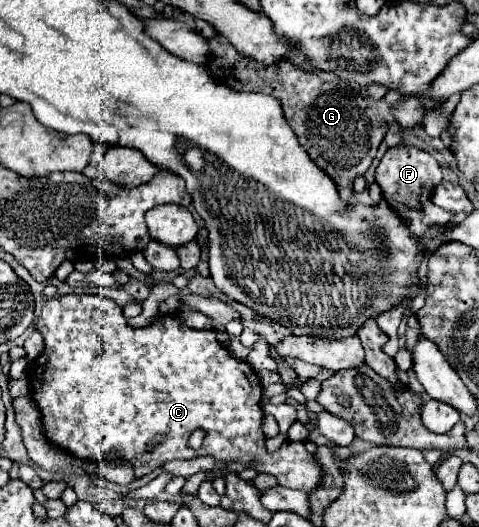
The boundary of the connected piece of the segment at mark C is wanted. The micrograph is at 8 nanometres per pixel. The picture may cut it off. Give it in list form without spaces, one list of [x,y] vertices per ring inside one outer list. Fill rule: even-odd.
[[[71,293],[71,295],[59,295],[55,299],[49,299],[45,305],[43,305],[43,311],[39,315],[39,321],[37,321],[37,331],[43,335],[45,339],[45,351],[43,355],[39,357],[39,361],[35,359],[35,369],[39,373],[29,373],[29,381],[31,381],[31,395],[41,411],[41,421],[43,421],[43,429],[45,429],[45,435],[47,439],[53,443],[53,445],[59,445],[67,451],[71,451],[75,457],[79,459],[95,459],[95,461],[113,461],[113,459],[127,459],[133,463],[135,467],[135,477],[143,477],[147,475],[149,471],[153,471],[155,467],[163,465],[165,461],[171,461],[171,459],[193,459],[193,457],[201,457],[201,455],[211,455],[219,461],[239,461],[239,463],[255,463],[255,469],[259,473],[271,473],[279,479],[279,485],[283,487],[289,487],[289,489],[299,489],[299,491],[313,491],[319,483],[321,483],[321,467],[317,465],[315,457],[311,453],[307,453],[305,445],[303,443],[289,443],[289,445],[282,445],[274,452],[269,452],[265,449],[265,435],[261,431],[261,419],[263,419],[263,409],[261,409],[261,395],[263,395],[263,387],[257,379],[257,373],[247,367],[245,361],[241,359],[235,359],[219,341],[217,341],[217,333],[213,329],[189,329],[181,319],[175,319],[175,321],[165,321],[165,323],[151,323],[147,327],[131,327],[127,323],[127,319],[123,317],[123,309],[113,301],[113,299],[107,299],[107,297],[101,297],[101,295],[77,295],[77,293]],[[201,427],[205,429],[205,439],[203,439],[203,445],[199,447],[199,451],[191,449],[189,447],[189,437],[191,433]],[[155,437],[163,437],[161,443],[157,443],[153,447],[153,451],[147,449],[149,441],[155,439]]]

